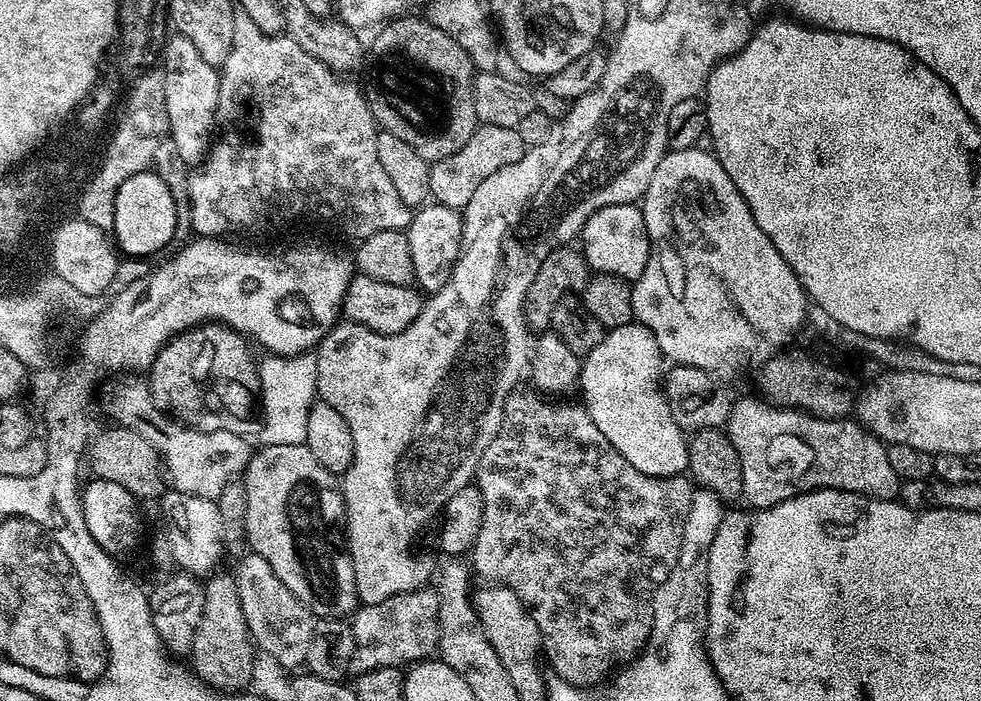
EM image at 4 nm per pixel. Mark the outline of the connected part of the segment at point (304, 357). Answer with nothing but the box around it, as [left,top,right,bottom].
[258,354,317,446]

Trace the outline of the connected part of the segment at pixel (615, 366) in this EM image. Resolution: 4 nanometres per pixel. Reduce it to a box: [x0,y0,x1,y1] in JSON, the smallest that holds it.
[578,322,688,476]

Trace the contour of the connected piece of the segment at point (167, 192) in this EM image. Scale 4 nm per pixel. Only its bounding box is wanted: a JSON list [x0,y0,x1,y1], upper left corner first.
[112,170,178,258]

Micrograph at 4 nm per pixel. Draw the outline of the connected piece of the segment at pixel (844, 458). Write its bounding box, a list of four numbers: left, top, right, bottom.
[726,396,901,509]

